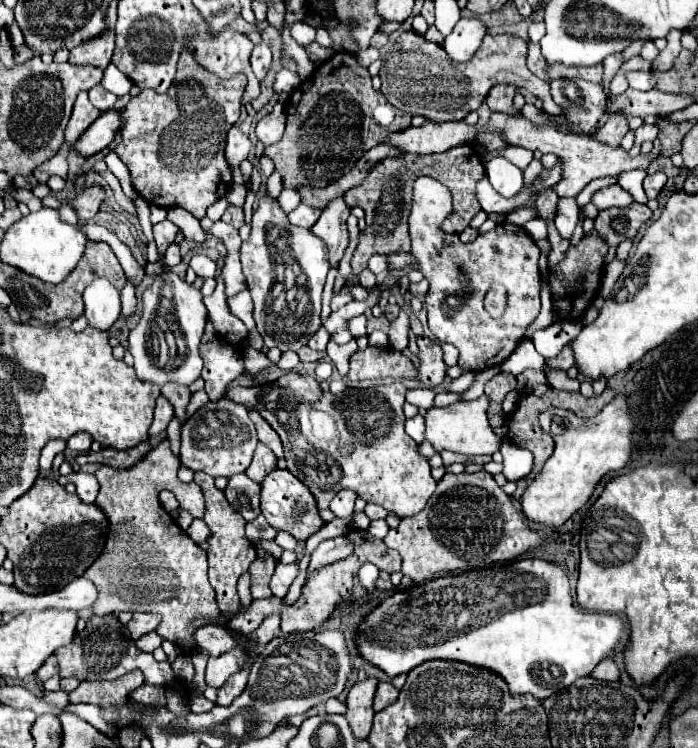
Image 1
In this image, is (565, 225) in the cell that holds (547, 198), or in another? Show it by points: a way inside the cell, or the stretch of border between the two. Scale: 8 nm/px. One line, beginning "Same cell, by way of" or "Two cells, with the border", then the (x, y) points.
Two cells, with the border (551, 221), (554, 218), (554, 215), (556, 214), (557, 204), (561, 198)

